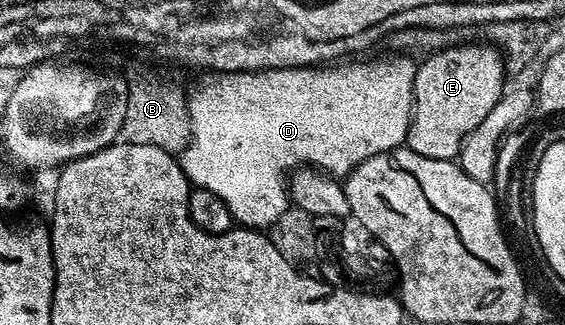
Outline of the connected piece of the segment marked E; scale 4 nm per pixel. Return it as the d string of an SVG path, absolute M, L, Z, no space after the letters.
M481 41L445 48L421 61L413 79L413 118L407 146L423 157L456 160L465 138L505 94L505 79L507 72L501 51Z

